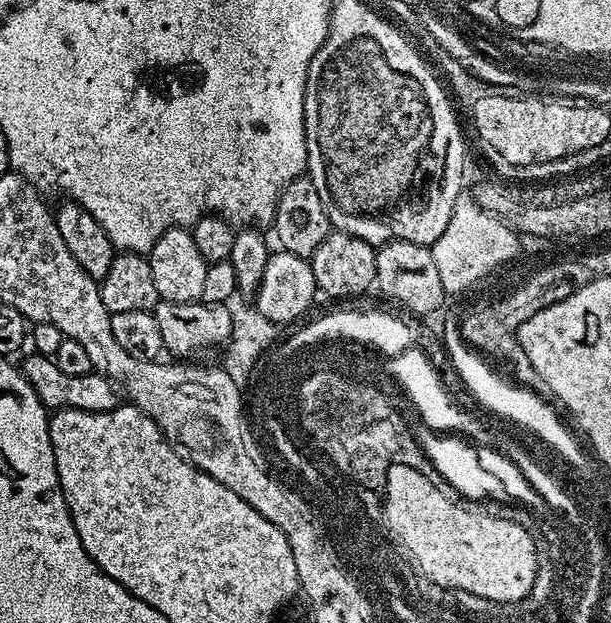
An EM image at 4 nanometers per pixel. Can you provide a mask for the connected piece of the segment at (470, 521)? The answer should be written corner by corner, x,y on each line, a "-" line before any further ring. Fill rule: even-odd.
391,466
390,493
385,496
386,507
390,511
387,516
389,533
414,557
416,565
422,569
423,579
434,582
448,590
463,590
475,596
487,597
488,600
502,602
519,602
532,588
534,556
530,546
530,534
516,521
508,521
496,516
488,516
480,512
472,512
469,505
447,500
441,492
416,468

